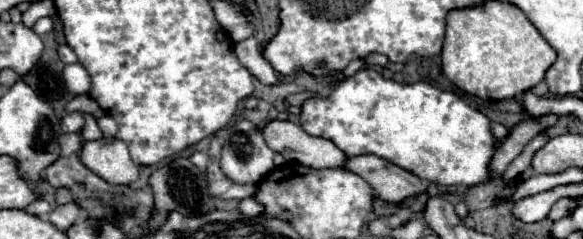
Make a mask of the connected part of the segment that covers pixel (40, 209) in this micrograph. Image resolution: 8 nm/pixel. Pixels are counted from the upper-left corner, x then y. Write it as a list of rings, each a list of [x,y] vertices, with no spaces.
[[[34,200],[34,202],[26,208],[26,212],[32,214],[32,216],[44,218],[44,216],[50,212],[50,206],[48,206],[48,202],[44,202],[44,200]]]

